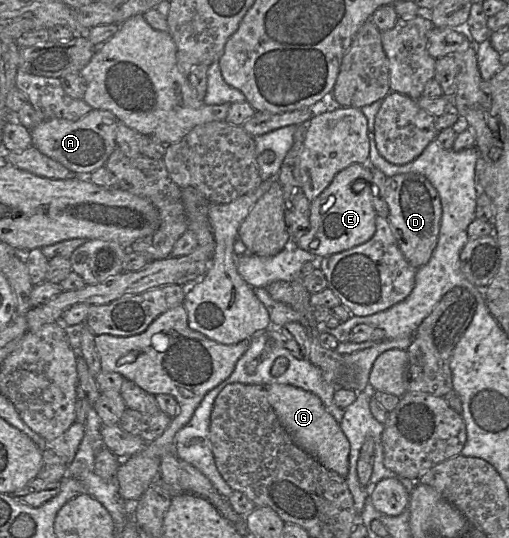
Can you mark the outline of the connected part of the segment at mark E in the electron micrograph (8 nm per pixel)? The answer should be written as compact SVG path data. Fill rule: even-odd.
M355 163L338 172L330 185L311 202L309 231L299 238L295 245L318 256L327 257L370 240L376 231L377 217L370 187L372 180L372 168L368 164ZM356 179L363 179L367 182L367 186L361 192L352 190L352 184ZM331 195L335 197L335 202L327 212L324 212L323 203Z

